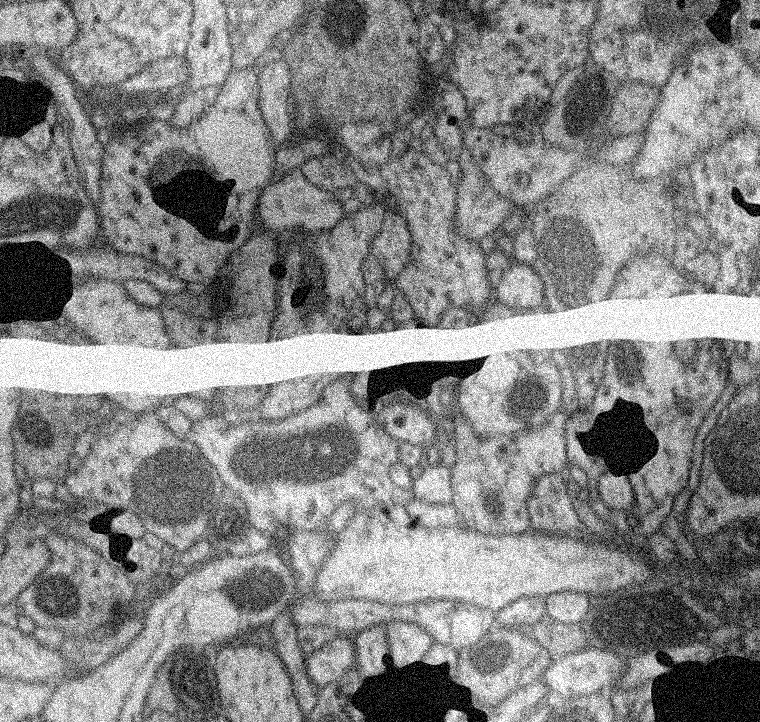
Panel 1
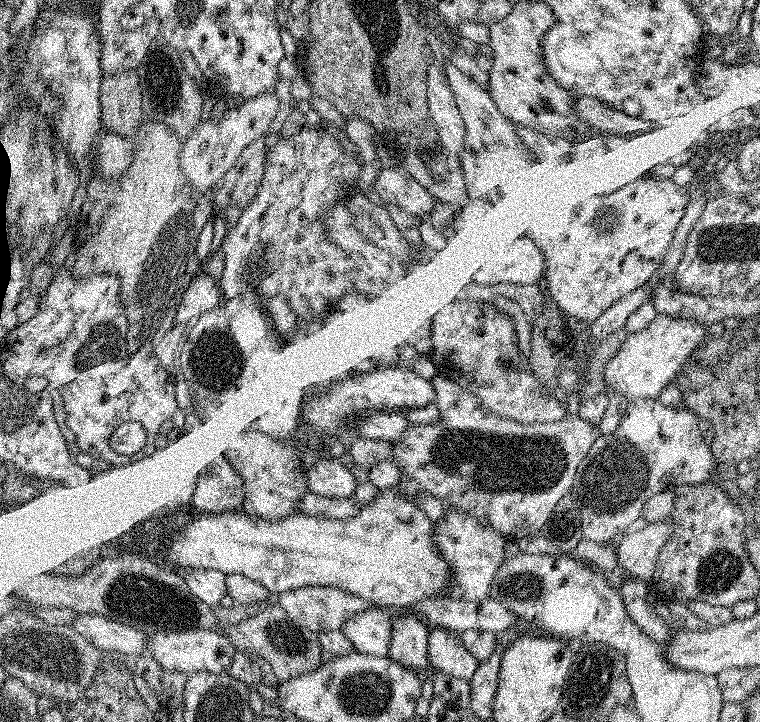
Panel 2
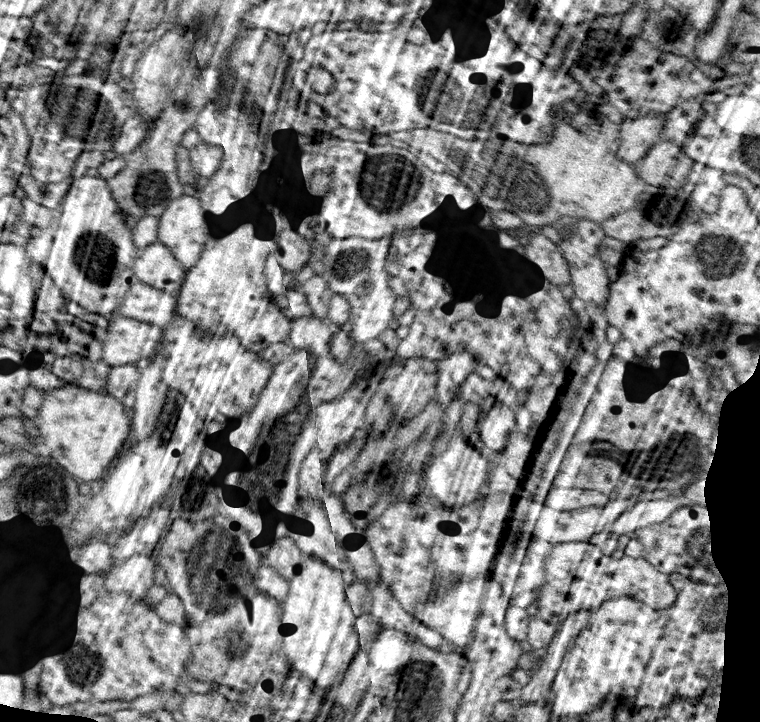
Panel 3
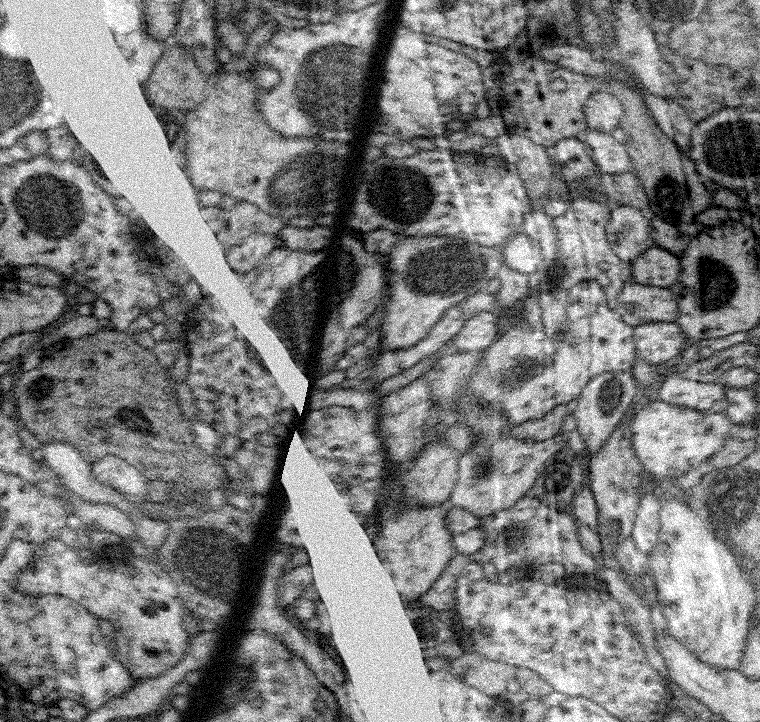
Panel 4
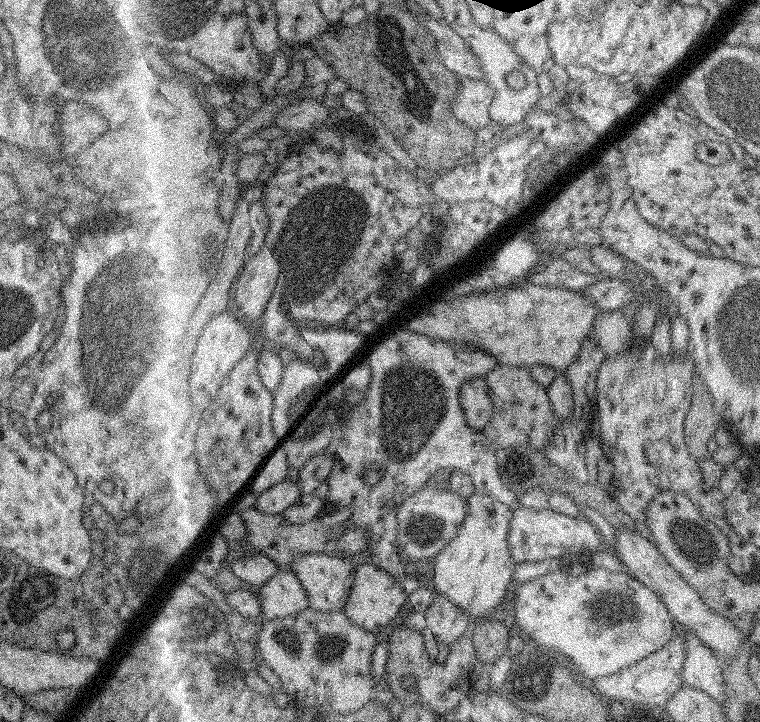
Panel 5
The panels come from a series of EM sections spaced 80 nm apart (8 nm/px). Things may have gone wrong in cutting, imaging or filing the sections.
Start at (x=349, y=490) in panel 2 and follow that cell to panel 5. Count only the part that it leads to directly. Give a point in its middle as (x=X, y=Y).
(x=276, y=502)

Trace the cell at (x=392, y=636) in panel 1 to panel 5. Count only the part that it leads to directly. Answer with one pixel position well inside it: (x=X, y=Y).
(x=283, y=597)

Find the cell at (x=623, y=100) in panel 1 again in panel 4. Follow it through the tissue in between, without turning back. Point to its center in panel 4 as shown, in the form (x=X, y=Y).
(x=177, y=83)

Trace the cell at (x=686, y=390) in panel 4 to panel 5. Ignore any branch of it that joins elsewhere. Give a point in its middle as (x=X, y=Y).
(x=445, y=621)

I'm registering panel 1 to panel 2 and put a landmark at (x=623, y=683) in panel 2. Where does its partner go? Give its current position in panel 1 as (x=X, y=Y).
(x=155, y=697)

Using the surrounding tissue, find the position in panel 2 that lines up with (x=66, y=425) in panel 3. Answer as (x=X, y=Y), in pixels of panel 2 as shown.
(x=531, y=697)

